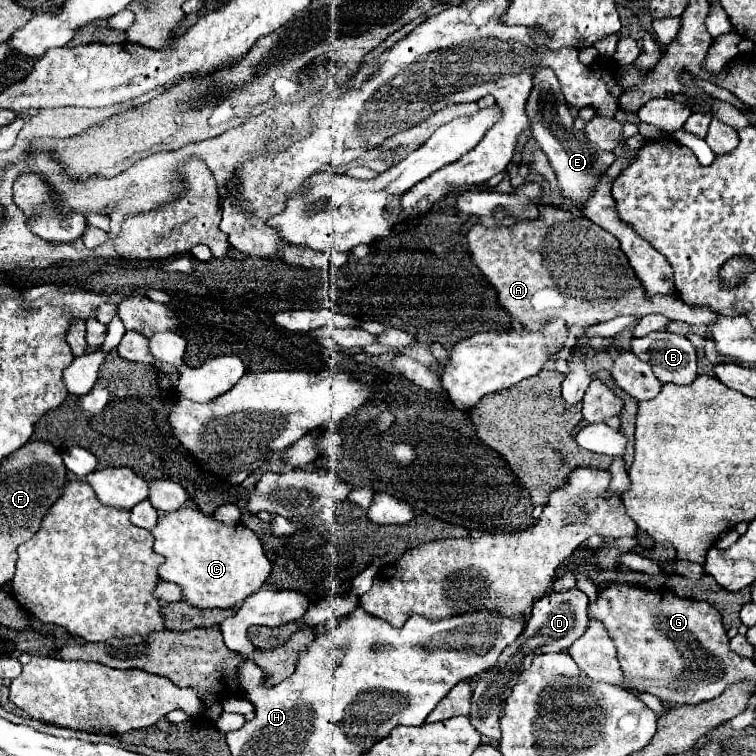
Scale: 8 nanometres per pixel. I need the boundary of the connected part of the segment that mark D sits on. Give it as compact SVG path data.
M579 589L565 591L565 593L555 593L553 597L539 599L533 605L533 615L527 621L527 627L523 629L523 633L517 637L517 641L511 643L501 653L497 665L489 673L483 673L477 679L477 685L473 689L473 709L479 707L479 709L501 713L501 707L511 693L511 687L517 683L517 675L531 665L533 657L539 655L539 653L567 651L585 633L587 623L589 623L587 595L583 595Z

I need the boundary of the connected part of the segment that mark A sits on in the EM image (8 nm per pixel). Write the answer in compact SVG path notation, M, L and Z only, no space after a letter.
M541 205L541 217L529 221L515 221L513 225L485 227L481 223L475 223L467 233L467 241L473 263L493 285L499 305L529 331L537 331L541 329L541 325L545 325L545 321L557 317L565 319L567 327L579 329L589 327L593 323L615 319L619 315L633 315L639 319L649 313L661 313L671 321L683 321L689 325L709 325L717 319L717 313L709 311L707 307L685 305L675 295L649 297L641 281L637 281L629 265L629 259L625 259L625 253L621 257L619 241L587 217L581 217L577 213L573 215L571 211L561 209L557 205Z

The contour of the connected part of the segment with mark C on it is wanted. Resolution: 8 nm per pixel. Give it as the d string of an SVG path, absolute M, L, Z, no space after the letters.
M181 507L177 511L169 511L163 517L159 517L157 525L151 529L151 535L155 537L155 551L165 557L165 563L159 565L159 577L163 581L171 581L181 585L183 589L183 601L199 607L199 609L233 609L239 603L243 603L249 595L259 591L263 583L267 581L271 573L271 561L265 557L263 545L257 539L257 535L241 525L225 525L217 519L213 519L207 513L201 513L201 509L195 507Z

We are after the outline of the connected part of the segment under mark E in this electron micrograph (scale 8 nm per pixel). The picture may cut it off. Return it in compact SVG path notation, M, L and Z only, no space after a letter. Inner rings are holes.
M549 67L539 69L533 75L533 91L529 95L525 111L531 121L533 137L537 139L537 143L541 145L545 155L549 157L549 163L559 179L563 197L573 201L571 205L581 207L581 203L593 193L599 173L605 171L615 161L615 155L611 151L597 149L593 143L589 143L589 139L585 137L583 131L577 131L573 127L573 117L569 113L563 93L561 93L557 75L553 75L553 69L549 69Z

